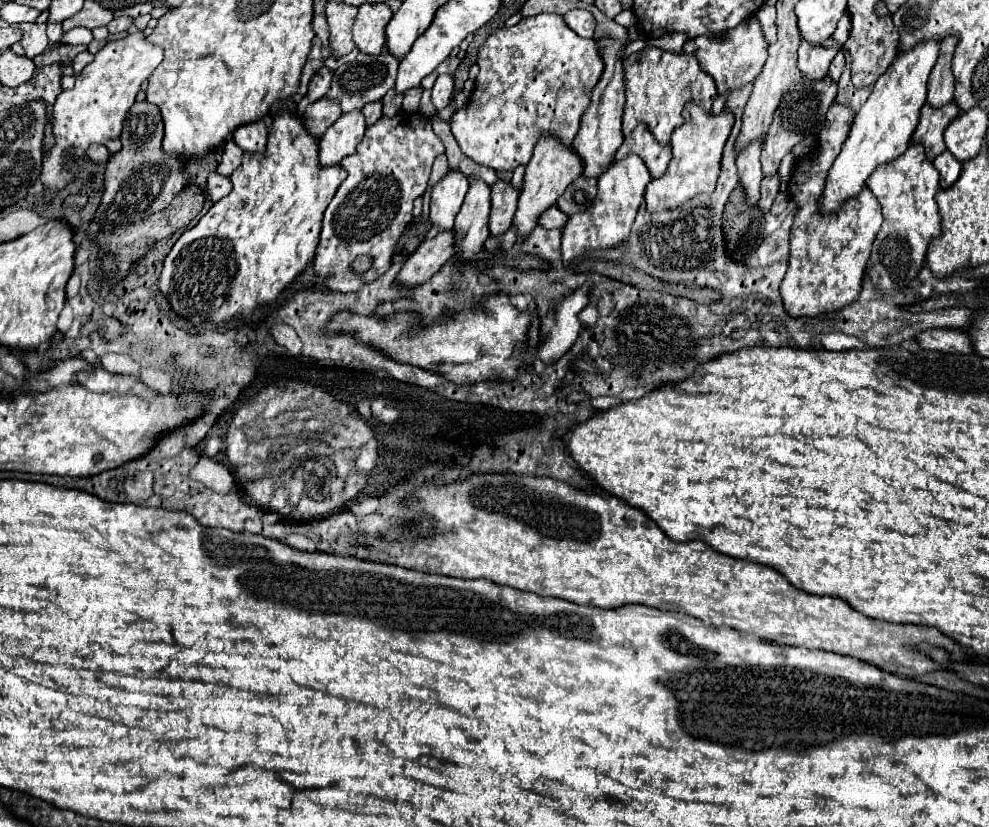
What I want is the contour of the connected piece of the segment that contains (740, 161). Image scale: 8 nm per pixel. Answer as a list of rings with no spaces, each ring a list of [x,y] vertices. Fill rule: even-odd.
[[[753,139],[749,145],[745,145],[739,153],[737,153],[737,169],[739,169],[739,181],[745,189],[747,195],[747,203],[755,205],[759,201],[759,185],[763,179],[761,173],[761,163],[759,163],[759,155],[761,155],[761,139]]]

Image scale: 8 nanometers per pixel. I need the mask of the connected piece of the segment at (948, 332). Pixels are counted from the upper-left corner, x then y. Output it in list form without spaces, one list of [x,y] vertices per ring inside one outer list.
[[[929,329],[915,337],[923,349],[943,353],[973,353],[969,335],[963,329]]]

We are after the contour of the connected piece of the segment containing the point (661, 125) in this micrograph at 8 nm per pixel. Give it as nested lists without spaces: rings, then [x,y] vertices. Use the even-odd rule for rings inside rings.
[[[645,47],[639,53],[629,55],[623,61],[625,67],[625,107],[623,107],[623,135],[629,135],[639,121],[643,121],[661,145],[667,145],[675,127],[681,125],[681,111],[687,101],[695,99],[703,109],[711,109],[711,103],[717,95],[715,83],[705,71],[701,71],[697,59],[685,51],[673,53],[659,47]]]

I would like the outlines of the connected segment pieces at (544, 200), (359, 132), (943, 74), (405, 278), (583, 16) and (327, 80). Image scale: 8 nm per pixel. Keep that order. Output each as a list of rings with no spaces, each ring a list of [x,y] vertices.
[[[545,133],[545,137],[541,137],[537,141],[533,157],[525,169],[525,183],[523,183],[523,191],[519,195],[519,205],[517,205],[515,219],[513,219],[519,239],[525,239],[525,235],[529,235],[533,231],[533,227],[537,225],[537,219],[545,211],[545,207],[555,205],[557,199],[561,197],[561,191],[565,191],[565,187],[569,187],[581,173],[583,173],[581,157],[571,147],[565,147],[555,135]]]
[[[349,111],[349,115],[341,115],[327,131],[325,135],[319,139],[319,159],[321,159],[321,165],[335,165],[339,163],[343,157],[351,155],[357,147],[357,143],[363,139],[363,133],[365,133],[365,117],[361,111]]]
[[[953,35],[945,37],[941,41],[941,51],[939,51],[939,59],[929,75],[929,93],[927,93],[927,103],[931,107],[943,107],[949,101],[953,101],[953,71],[951,71],[951,59],[953,59],[953,51],[957,47],[957,39],[953,39]]]
[[[439,231],[433,239],[425,239],[419,249],[407,259],[405,267],[399,273],[399,281],[405,287],[423,283],[433,277],[445,261],[455,255],[455,231]]]
[[[571,9],[565,15],[565,23],[579,35],[579,37],[593,37],[595,19],[587,9]]]
[[[321,67],[315,75],[313,75],[313,79],[311,79],[311,83],[309,83],[309,93],[307,93],[307,99],[309,99],[309,103],[313,103],[313,101],[317,101],[317,99],[321,99],[321,97],[325,97],[327,95],[327,91],[329,91],[329,87],[331,87],[331,71],[327,69],[327,67]]]

